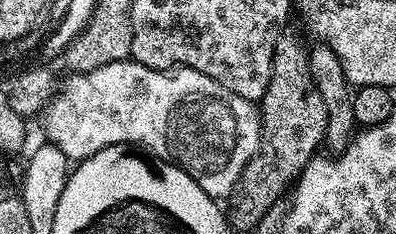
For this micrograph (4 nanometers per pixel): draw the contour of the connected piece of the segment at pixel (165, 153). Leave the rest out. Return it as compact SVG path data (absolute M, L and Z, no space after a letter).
M127 59L120 63L108 63L108 67L96 67L96 71L70 73L67 78L50 98L40 122L46 128L45 140L62 151L71 162L87 161L101 149L113 145L141 147L157 160L183 169L209 197L226 199L258 149L262 123L255 102L232 93L216 79L195 69L175 67L163 71Z

